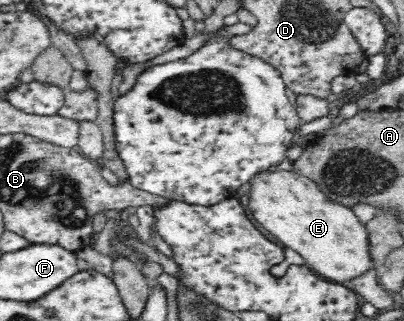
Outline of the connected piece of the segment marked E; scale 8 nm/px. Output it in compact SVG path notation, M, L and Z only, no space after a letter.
M293 171L261 172L251 182L249 211L255 216L254 219L281 243L300 253L314 273L327 280L342 283L360 279L375 270L368 226L361 223L361 219L355 215L351 207L333 201L333 198L327 197L314 181Z

